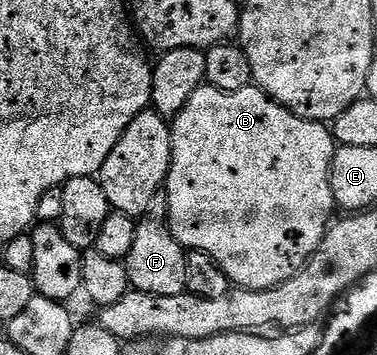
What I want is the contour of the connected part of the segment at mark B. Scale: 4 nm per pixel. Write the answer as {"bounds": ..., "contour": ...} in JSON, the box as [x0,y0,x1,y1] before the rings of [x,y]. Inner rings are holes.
{"bounds":[163,86,335,292],"contour":[[[202,86],[191,94],[187,106],[178,116],[172,117],[171,131],[173,134],[173,157],[169,167],[169,176],[165,179],[163,200],[169,207],[167,223],[171,234],[182,248],[189,252],[202,252],[210,256],[227,274],[230,285],[246,288],[252,292],[267,292],[293,279],[315,254],[315,250],[323,242],[329,225],[334,219],[335,205],[331,190],[331,162],[335,151],[333,133],[324,123],[316,120],[300,120],[293,112],[288,112],[282,104],[277,104],[271,97],[256,86],[250,86],[238,92],[220,92],[208,86]]]}

